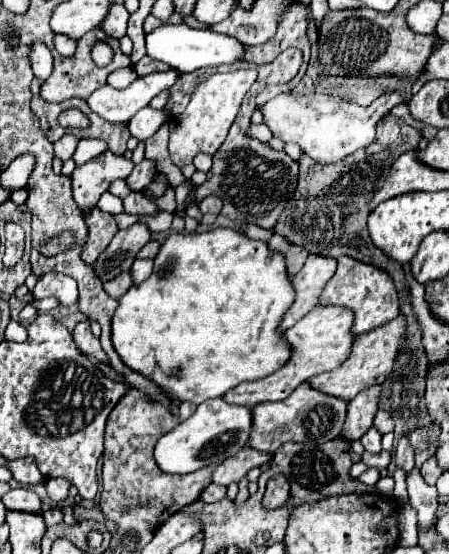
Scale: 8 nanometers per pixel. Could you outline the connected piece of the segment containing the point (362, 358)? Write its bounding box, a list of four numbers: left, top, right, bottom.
[309,315,407,401]

